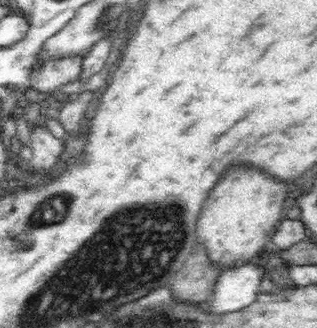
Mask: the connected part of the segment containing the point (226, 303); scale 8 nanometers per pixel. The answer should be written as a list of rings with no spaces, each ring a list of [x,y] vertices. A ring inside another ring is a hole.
[[[254,262],[235,264],[217,278],[214,293],[207,301],[211,312],[237,311],[253,303],[266,270]]]

